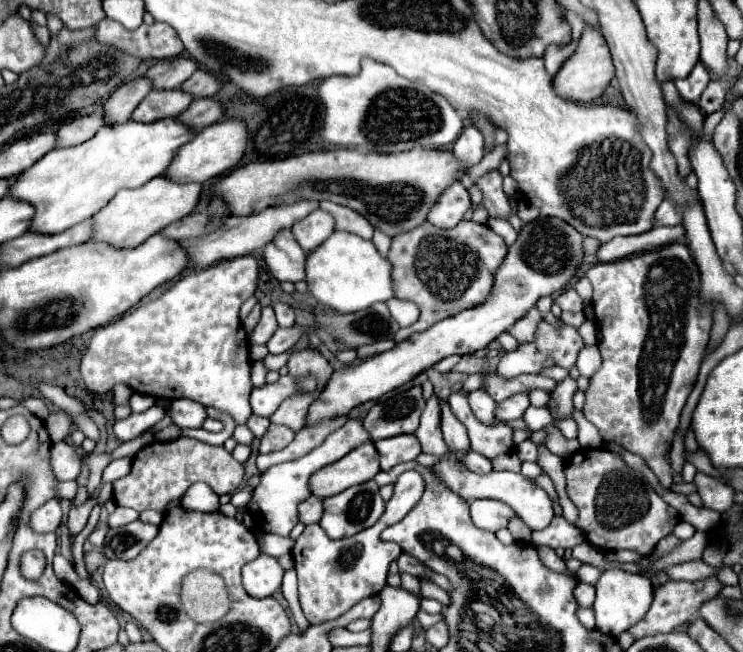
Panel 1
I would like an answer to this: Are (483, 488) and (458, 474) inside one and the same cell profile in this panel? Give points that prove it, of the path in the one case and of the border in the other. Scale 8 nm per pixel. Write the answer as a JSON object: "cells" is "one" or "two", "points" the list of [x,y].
{"cells":"one","points":[[469,482]]}

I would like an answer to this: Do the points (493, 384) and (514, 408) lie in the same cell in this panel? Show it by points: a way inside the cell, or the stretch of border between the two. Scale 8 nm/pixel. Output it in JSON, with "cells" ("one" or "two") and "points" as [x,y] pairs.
{"cells":"two","points":[[497,402],[502,402],[504,401],[504,399],[509,399],[510,397],[512,397],[512,395],[528,394]]}

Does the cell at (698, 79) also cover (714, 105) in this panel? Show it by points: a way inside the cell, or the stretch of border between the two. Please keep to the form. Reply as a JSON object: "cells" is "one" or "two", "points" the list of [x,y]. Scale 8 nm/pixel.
{"cells":"two","points":[[696,105],[697,102],[700,100],[702,93],[706,90],[708,83],[712,79]]}

